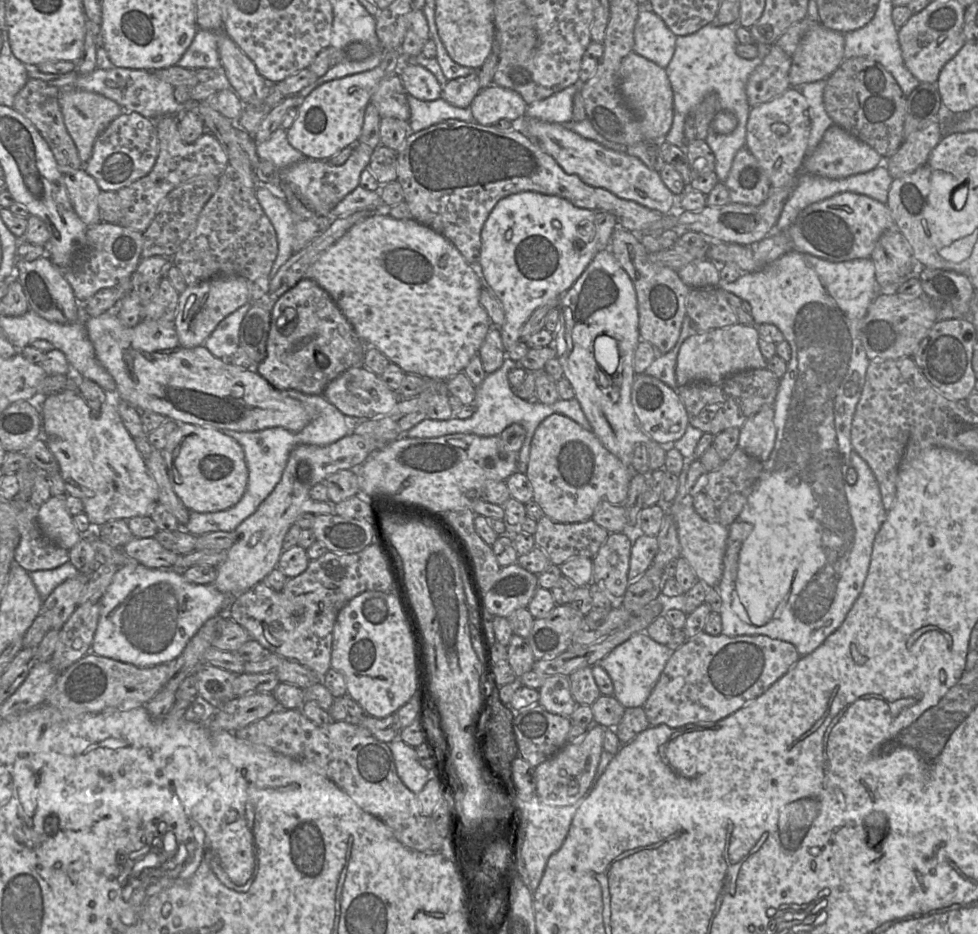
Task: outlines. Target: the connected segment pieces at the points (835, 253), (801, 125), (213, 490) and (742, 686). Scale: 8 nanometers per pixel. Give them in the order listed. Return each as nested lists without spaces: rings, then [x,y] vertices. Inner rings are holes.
[[[842,192],[803,209],[796,220],[784,231],[773,232],[758,243],[753,243],[755,259],[761,266],[776,261],[790,251],[808,253],[832,262],[870,258],[881,235],[896,229],[886,204],[866,195]]]
[[[789,87],[783,94],[772,100],[751,108],[746,132],[746,147],[757,159],[772,187],[783,187],[796,181],[802,171],[803,162],[807,156],[808,139],[811,130],[808,103],[799,88]],[[783,123],[789,131],[784,135],[777,135],[772,131],[772,125]]]
[[[181,423],[161,452],[173,491],[188,511],[227,510],[242,498],[248,481],[244,451],[235,439],[220,430]]]
[[[704,631],[688,638],[672,652],[643,709],[651,726],[666,724],[676,728],[685,725],[714,723],[726,719],[747,703],[762,696],[784,677],[801,655],[790,642],[766,635],[710,635]]]

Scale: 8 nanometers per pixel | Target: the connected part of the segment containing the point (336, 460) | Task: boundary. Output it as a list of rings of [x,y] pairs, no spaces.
[[[352,432],[327,446],[295,447],[288,457],[276,487],[257,510],[234,530],[235,541],[227,551],[226,560],[217,567],[217,577],[213,585],[231,598],[263,581],[273,569],[277,568],[283,552],[284,537],[300,515],[335,514],[333,510],[335,504],[311,499],[309,495],[311,488],[337,471],[356,470],[371,453],[381,448],[381,443],[374,438]]]

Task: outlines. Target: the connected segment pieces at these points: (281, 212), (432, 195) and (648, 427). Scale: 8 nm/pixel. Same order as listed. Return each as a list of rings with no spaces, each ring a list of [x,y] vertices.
[[[259,184],[256,189],[256,195],[277,234],[278,255],[269,275],[270,280],[272,280],[279,269],[294,254],[292,248],[294,240],[294,222],[287,202],[274,196],[267,187]]]
[[[447,119],[421,131],[410,132],[397,152],[397,158],[397,181],[402,186],[412,218],[451,241],[470,265],[479,263],[481,230],[489,213],[499,200],[512,194],[534,191],[564,198],[579,208],[611,213],[616,217],[618,227],[632,232],[635,237],[638,233],[648,232],[649,227],[664,216],[634,201],[619,198],[606,189],[592,187],[576,175],[567,174],[521,127],[501,130],[476,121]]]
[[[645,373],[636,374],[631,388],[631,401],[642,430],[656,443],[674,444],[685,434],[689,425],[685,406],[678,393],[661,380]]]

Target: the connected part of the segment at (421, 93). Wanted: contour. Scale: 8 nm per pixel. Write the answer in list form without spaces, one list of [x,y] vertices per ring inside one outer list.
[[[401,64],[398,74],[408,94],[423,101],[442,97],[443,87],[435,75],[419,64]]]

